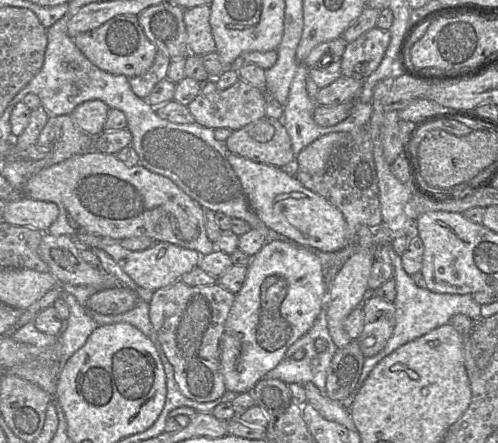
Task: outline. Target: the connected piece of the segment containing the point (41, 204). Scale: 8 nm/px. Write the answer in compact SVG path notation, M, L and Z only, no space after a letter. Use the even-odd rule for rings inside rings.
M17 197L6 201L2 221L48 232L58 215L59 208L54 202Z

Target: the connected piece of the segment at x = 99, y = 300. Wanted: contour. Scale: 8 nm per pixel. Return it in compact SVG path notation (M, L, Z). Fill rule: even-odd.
M118 287L98 291L89 298L86 308L104 315L117 315L133 309L138 299L135 291Z

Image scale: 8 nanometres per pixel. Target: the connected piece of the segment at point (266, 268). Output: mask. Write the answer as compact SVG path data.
M270 239L252 257L246 280L225 322L220 371L227 391L249 392L284 358L287 349L313 326L326 305L322 264L313 249L287 239Z

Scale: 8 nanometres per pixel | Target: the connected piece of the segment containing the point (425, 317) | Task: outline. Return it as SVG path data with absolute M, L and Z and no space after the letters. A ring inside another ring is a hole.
M391 250L391 259L394 266L393 279L396 283L396 298L393 301L395 306L395 327L392 336L388 340L385 347L375 356L365 358L361 375L356 383L352 393L343 401L342 405L349 409L360 391L364 381L373 368L386 356L394 352L404 344L419 338L435 328L445 325L449 322L450 318L455 314L464 314L471 318L473 321L479 321L481 317L481 305L479 305L472 297L471 294L448 294L448 293L434 293L427 288L418 287L411 276L406 273L402 266L401 256Z

